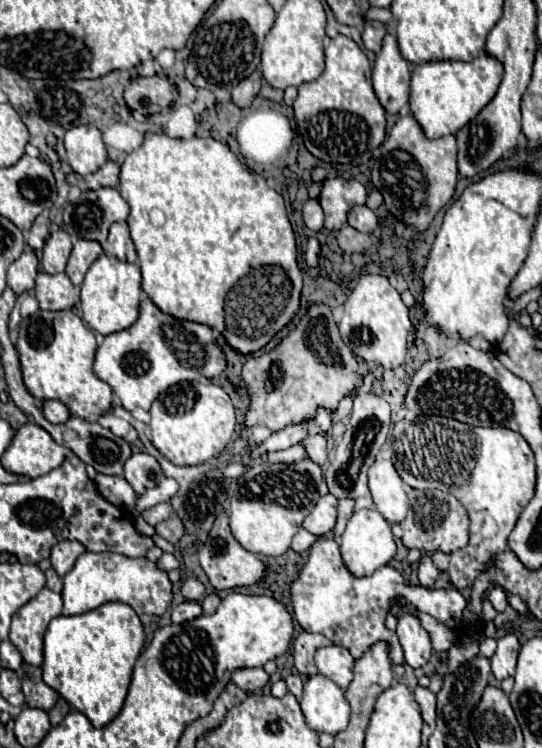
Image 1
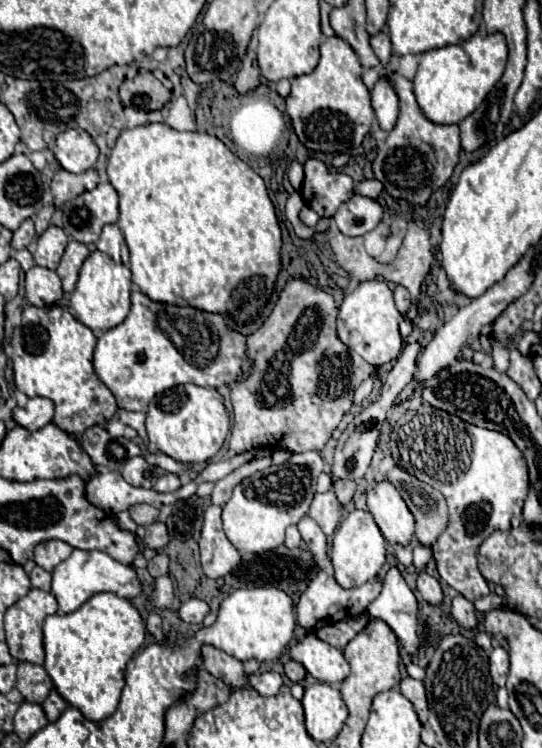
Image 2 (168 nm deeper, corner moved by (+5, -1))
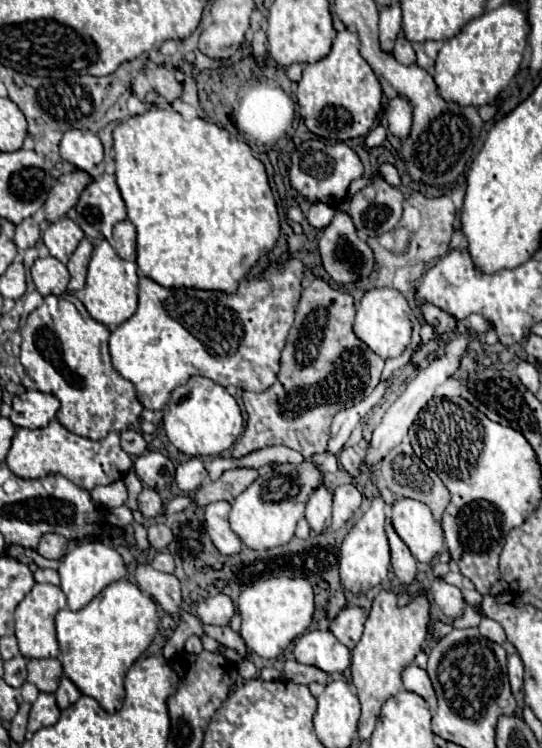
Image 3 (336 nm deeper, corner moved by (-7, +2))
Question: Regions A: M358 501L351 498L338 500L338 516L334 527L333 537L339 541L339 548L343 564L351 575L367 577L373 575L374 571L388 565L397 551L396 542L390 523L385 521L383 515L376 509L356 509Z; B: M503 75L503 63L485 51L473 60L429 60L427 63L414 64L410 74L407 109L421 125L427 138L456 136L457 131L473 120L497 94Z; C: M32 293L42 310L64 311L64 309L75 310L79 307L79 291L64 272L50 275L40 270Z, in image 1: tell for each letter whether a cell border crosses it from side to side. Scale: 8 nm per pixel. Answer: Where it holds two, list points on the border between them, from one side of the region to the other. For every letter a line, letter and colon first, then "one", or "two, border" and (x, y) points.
A: two, border (355, 508), (346, 524), (338, 540)
B: one
C: one

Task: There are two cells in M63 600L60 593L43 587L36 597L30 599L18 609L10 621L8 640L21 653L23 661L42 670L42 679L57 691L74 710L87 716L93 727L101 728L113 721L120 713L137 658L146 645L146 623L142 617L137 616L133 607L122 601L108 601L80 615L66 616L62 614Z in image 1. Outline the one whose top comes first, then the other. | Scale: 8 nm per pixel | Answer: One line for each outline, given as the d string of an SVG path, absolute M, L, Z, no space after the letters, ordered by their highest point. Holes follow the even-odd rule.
M45 586L12 616L8 640L19 650L25 663L42 667L47 626L62 614L62 609L60 593Z
M108 601L80 615L58 615L49 622L44 636L44 660L42 679L57 691L74 710L87 716L93 727L101 728L113 721L120 713L137 658L146 645L146 623L141 623L142 617L137 616L133 607L122 601Z

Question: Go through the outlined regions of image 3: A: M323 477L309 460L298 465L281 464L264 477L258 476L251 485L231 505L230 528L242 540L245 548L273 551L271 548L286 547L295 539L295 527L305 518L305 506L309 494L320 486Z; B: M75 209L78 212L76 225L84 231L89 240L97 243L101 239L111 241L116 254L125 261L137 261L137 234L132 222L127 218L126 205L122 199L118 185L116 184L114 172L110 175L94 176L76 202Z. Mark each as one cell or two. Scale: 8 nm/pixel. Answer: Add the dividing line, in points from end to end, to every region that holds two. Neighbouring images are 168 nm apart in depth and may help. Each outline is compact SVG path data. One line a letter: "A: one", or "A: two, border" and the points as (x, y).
A: one
B: two, border (126, 218), (120, 220), (112, 228), (111, 241)

